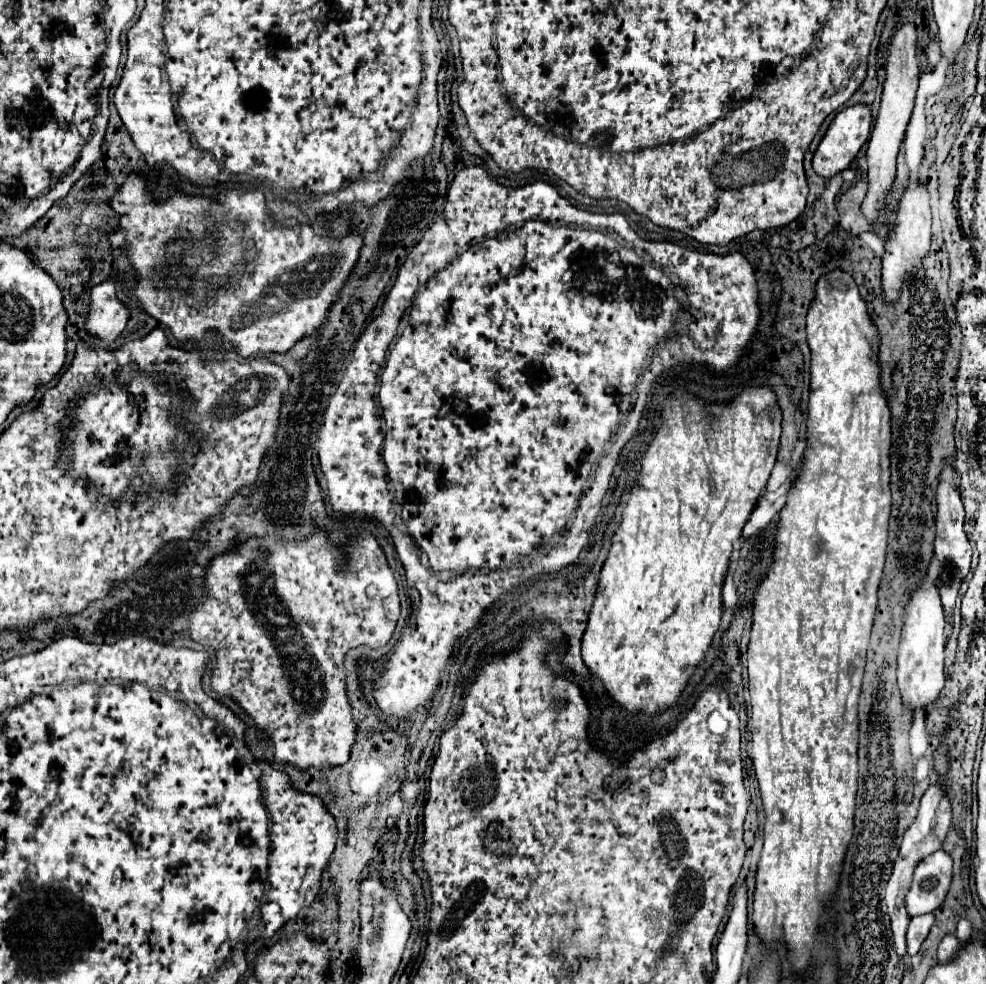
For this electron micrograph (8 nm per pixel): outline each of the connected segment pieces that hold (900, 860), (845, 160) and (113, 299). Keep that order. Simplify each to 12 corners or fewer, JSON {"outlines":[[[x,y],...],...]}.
{"outlines":[[[930,785],[886,887],[894,949],[906,959],[904,893],[950,829],[950,801]],[[866,105],[842,109],[812,165],[830,179],[850,167],[870,137]],[[116,279],[90,291],[84,329],[112,343],[128,323]]]}

